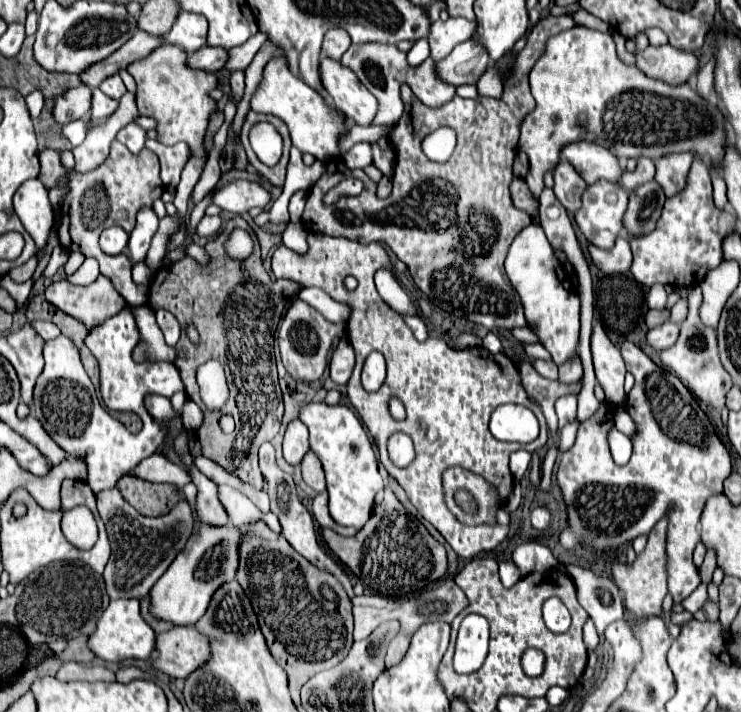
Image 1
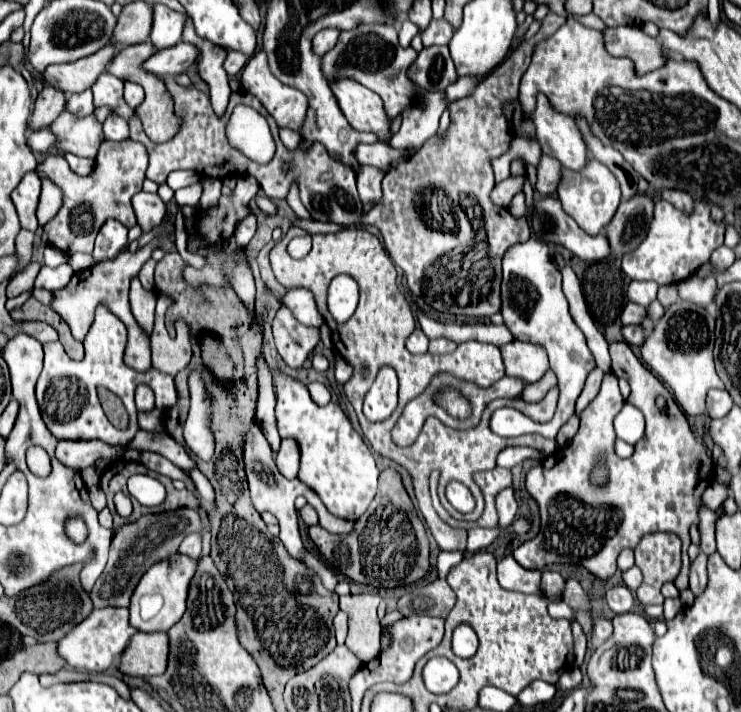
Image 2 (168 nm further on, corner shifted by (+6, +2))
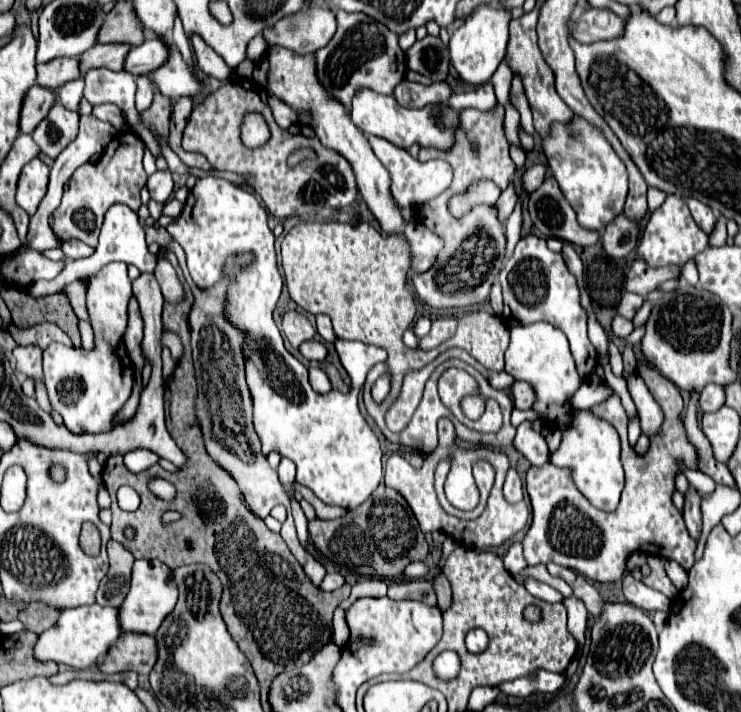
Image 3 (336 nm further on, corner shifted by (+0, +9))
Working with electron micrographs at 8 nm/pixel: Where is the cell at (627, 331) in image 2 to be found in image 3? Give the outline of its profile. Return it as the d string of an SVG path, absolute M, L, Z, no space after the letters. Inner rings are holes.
M616 316L616 318L614 318L614 322L612 322L612 332L614 332L616 336L626 338L632 330L634 330L634 324L632 324L630 320L626 320L626 318L622 318L622 316Z

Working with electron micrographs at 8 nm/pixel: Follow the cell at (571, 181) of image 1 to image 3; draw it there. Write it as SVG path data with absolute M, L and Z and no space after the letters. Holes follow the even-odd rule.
M536 164L536 166L528 168L528 170L524 170L524 174L522 174L522 188L526 192L534 192L542 184L542 178L546 178L546 172L548 172L546 164Z

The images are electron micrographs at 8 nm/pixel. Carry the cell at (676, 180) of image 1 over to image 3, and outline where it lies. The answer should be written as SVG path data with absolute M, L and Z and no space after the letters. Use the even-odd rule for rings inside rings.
M688 198L686 204L688 204L688 208L690 208L690 212L692 212L692 218L696 220L696 224L698 224L704 232L710 234L712 228L714 228L714 222L716 222L716 216L714 216L714 212L710 210L710 206L708 206L708 204L702 204L700 200L694 200L694 198Z

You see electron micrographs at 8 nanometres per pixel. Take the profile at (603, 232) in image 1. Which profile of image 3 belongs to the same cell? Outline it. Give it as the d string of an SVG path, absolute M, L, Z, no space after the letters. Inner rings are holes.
M574 116L568 126L554 124L552 134L546 138L546 142L542 142L542 148L552 176L558 180L562 194L578 214L578 222L588 230L602 232L606 224L624 210L628 174L622 160L618 160L602 132L578 116Z

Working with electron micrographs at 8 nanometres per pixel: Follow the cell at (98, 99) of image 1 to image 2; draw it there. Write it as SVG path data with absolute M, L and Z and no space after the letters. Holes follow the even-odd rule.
M86 89L82 93L74 93L74 95L68 95L66 99L66 111L70 111L74 117L86 117L86 115L92 115L94 111L94 103L92 103L92 91Z

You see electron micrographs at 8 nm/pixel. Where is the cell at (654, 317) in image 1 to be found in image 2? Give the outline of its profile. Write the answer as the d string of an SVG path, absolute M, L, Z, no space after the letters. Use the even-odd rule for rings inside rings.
M626 303L622 309L622 325L638 325L646 317L646 309L638 307L636 303Z

